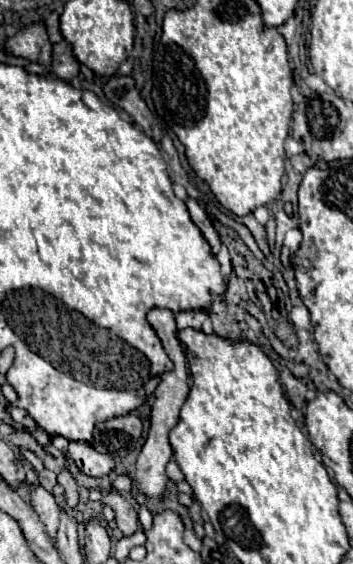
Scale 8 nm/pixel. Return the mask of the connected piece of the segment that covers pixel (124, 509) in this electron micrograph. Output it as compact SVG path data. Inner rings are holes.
M109 490L109 492L103 496L103 504L107 504L107 506L113 508L117 528L119 528L125 536L131 536L133 532L139 530L139 518L137 518L135 508L133 508L133 506L129 504L129 500L123 498L119 492Z

